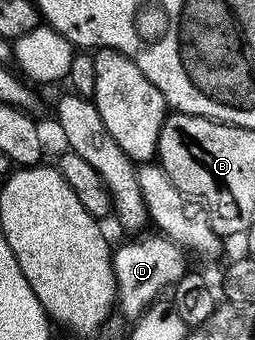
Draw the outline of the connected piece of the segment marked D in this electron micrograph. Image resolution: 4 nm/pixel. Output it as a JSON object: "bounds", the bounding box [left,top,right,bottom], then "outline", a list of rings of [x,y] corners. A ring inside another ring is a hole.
{"bounds":[113,234,188,322],"outline":[[[161,234],[154,236],[139,235],[130,238],[127,244],[122,244],[113,249],[114,273],[116,274],[116,286],[118,287],[117,311],[127,322],[133,322],[159,299],[162,291],[169,289],[178,283],[179,278],[185,276],[188,271],[186,265],[187,253],[179,244],[173,244]]]}

